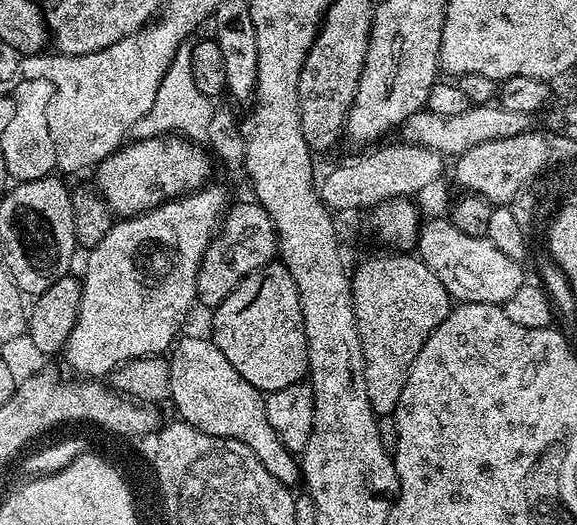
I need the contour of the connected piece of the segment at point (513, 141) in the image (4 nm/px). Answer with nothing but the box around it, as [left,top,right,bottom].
[455,135,546,205]

